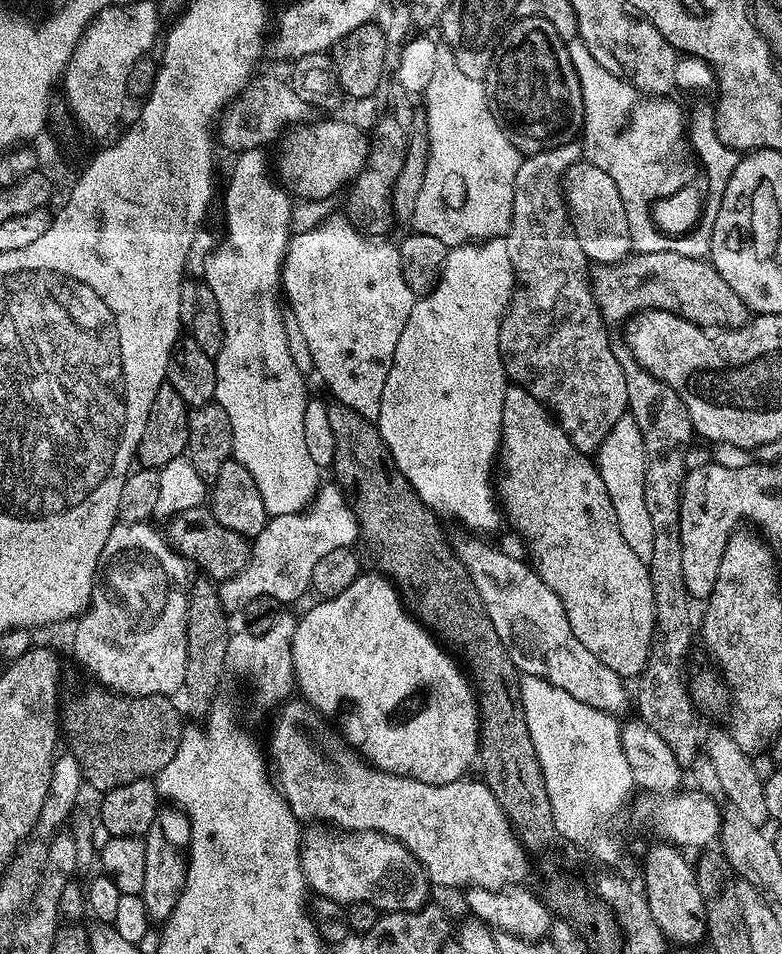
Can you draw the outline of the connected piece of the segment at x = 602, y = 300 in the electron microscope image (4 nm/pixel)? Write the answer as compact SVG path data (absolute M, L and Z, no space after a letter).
M640 250L618 264L601 264L594 272L596 303L605 321L627 321L637 312L661 308L692 320L704 328L740 328L750 319L750 309L711 262L704 258L686 258L677 252Z

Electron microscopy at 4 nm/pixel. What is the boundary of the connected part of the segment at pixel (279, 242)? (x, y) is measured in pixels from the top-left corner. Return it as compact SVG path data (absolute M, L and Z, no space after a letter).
M264 148L235 153L236 161L232 164L232 173L224 188L224 241L209 254L204 264L203 283L212 291L214 298L218 298L218 310L222 310L224 342L222 350L214 357L214 400L232 420L233 457L246 466L250 474L254 474L254 482L258 482L258 491L262 494L262 502L266 502L269 514L281 516L302 512L312 503L322 483L322 470L306 452L303 419L309 397L304 376L292 357L292 344L288 341L288 328L284 325L286 312L282 307L284 255L290 239L288 223L292 220L293 197L274 175L273 165L272 168L268 165L266 153Z

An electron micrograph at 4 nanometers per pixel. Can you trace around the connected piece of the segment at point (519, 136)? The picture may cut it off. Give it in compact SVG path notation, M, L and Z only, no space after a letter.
M521 16L513 20L500 37L484 80L488 105L494 118L502 126L506 138L510 138L522 154L544 152L547 148L569 143L582 124L584 99L580 97L580 79L576 77L569 45L564 45L559 30L552 24L555 23L547 16Z

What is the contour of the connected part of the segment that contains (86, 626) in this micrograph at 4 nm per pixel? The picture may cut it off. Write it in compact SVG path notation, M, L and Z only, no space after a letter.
M117 522L114 525L110 538L106 538L106 563L102 568L102 578L97 579L92 587L91 602L75 621L72 652L77 662L85 664L104 683L101 685L116 694L163 696L176 694L184 688L188 662L189 565L169 543L165 533L152 526L148 522Z

